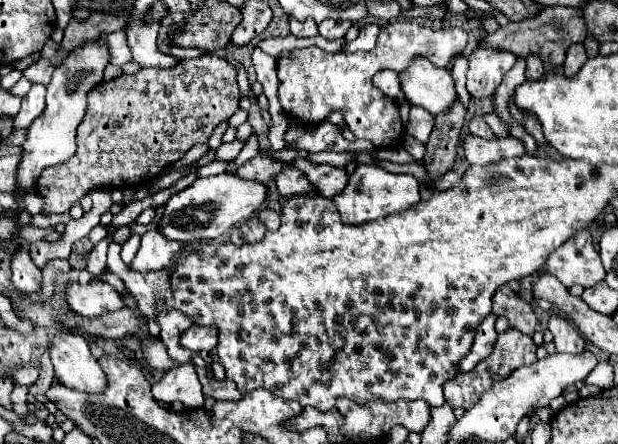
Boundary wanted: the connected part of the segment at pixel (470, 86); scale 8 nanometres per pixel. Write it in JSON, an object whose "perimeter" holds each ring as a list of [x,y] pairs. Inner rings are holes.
{"perimeter":[[[474,48],[470,54],[470,68],[466,90],[472,98],[490,98],[504,74],[514,66],[516,56],[498,48]]]}

